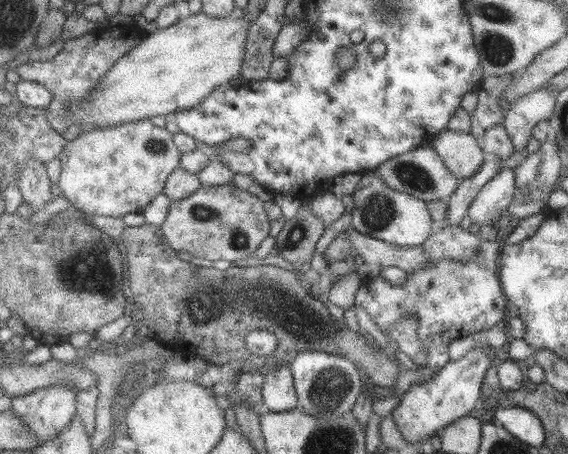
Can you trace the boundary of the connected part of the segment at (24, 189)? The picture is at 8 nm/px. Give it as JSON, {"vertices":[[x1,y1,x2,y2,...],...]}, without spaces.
{"vertices":[[31,157,23,169,23,177,17,182,23,200,33,212,39,212,56,196,51,192,51,180,43,161]]}

